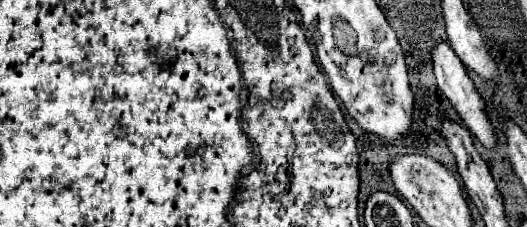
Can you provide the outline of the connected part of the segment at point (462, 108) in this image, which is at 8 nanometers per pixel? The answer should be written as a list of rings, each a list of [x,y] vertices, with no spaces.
[[[440,40],[440,42],[434,44],[430,56],[432,56],[432,64],[434,64],[434,74],[436,74],[436,80],[438,80],[438,88],[440,88],[440,90],[444,92],[444,96],[454,104],[454,108],[456,108],[458,114],[460,114],[460,118],[464,120],[464,124],[466,124],[468,130],[472,132],[472,136],[478,138],[478,140],[484,144],[484,148],[494,148],[494,146],[496,146],[496,134],[494,134],[494,128],[490,126],[490,122],[488,122],[488,118],[486,118],[484,100],[482,100],[482,96],[476,92],[476,88],[474,88],[472,80],[468,78],[466,68],[464,68],[464,64],[460,62],[460,58],[454,54],[454,50],[450,48],[450,44],[444,42],[444,40]]]

